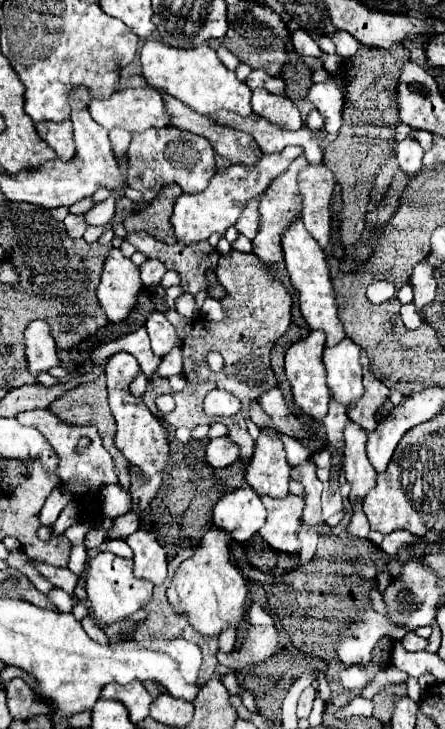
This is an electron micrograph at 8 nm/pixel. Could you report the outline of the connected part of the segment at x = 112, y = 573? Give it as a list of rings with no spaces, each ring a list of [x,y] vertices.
[[[98,552],[88,560],[88,574],[84,580],[84,588],[88,592],[88,600],[92,602],[94,616],[100,624],[114,624],[128,620],[134,612],[144,608],[152,598],[152,582],[134,578],[132,560],[124,560],[110,552]]]

